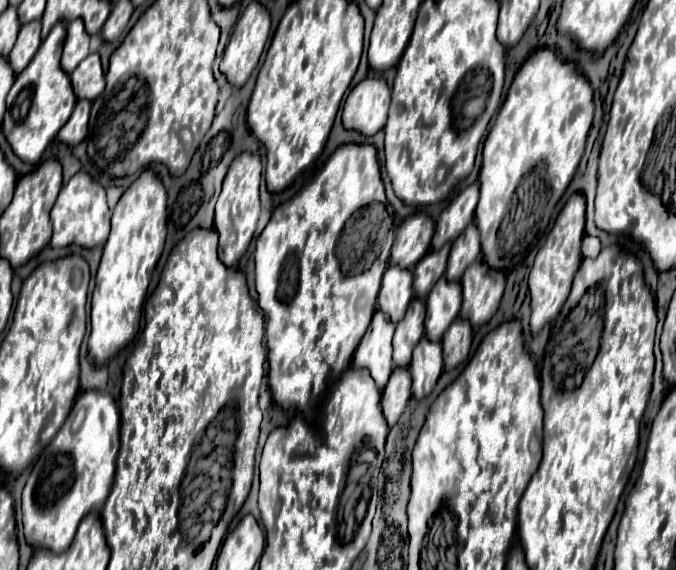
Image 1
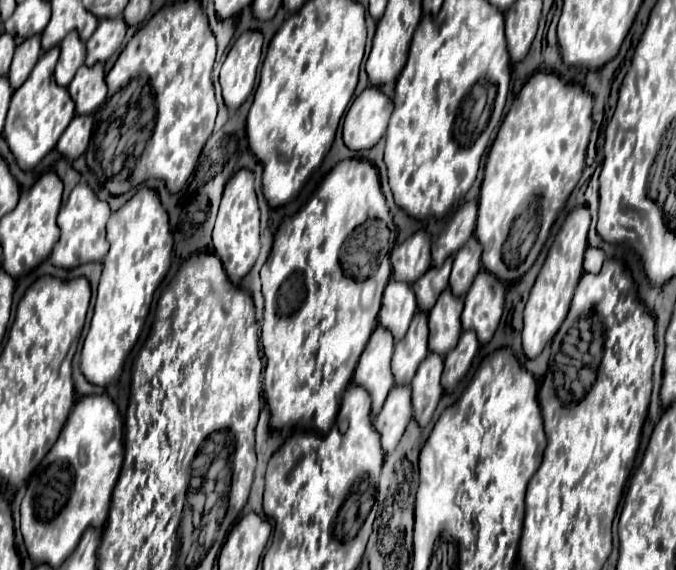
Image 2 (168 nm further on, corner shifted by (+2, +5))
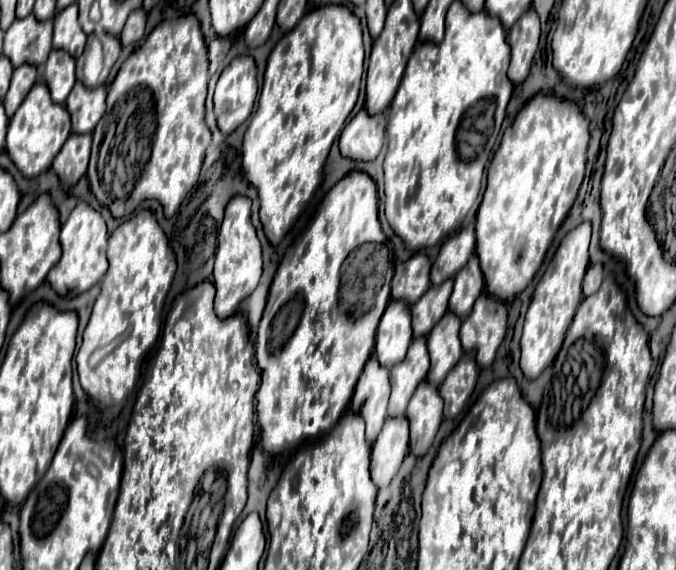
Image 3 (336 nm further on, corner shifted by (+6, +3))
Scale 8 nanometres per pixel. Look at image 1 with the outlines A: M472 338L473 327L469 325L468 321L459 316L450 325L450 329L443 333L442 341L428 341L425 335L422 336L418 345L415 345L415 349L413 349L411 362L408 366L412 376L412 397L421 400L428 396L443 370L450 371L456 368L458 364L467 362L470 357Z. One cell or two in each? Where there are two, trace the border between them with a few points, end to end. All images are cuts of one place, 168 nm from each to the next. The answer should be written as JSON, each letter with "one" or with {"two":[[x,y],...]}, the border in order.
{"A":{"two":[[441,341],[441,356],[444,369]]}}

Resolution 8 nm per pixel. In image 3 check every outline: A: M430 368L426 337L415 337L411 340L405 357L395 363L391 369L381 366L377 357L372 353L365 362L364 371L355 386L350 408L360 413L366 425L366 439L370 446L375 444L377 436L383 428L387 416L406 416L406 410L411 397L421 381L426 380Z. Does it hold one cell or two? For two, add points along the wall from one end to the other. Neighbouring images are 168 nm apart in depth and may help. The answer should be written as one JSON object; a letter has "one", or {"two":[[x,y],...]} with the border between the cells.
{"A":{"two":[[389,369],[389,392],[388,415]]}}

